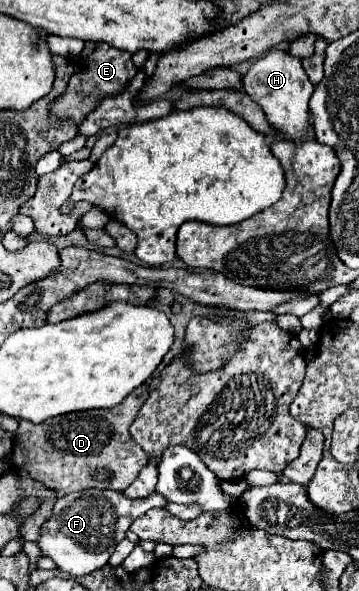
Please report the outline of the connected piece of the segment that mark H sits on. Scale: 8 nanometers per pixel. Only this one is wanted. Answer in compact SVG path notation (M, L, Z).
M270 51L266 57L258 59L250 71L244 75L246 93L262 107L270 127L280 131L286 141L300 143L308 137L310 131L310 109L308 101L314 93L314 85L308 81L308 75L298 57L292 57L288 51Z

